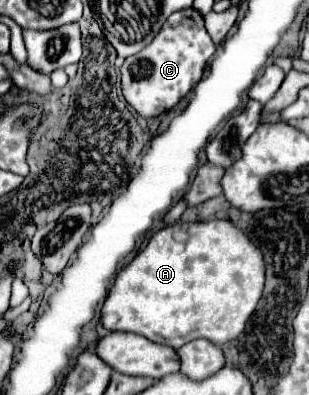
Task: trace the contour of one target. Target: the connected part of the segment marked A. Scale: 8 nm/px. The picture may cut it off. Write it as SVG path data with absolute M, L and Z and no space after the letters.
M189 221L175 223L157 231L147 247L119 271L113 289L109 291L101 323L109 331L133 331L147 337L153 343L183 347L193 339L209 339L215 345L223 345L237 339L245 329L245 323L257 309L261 301L261 291L265 287L265 259L261 249L251 243L251 239L231 221Z

